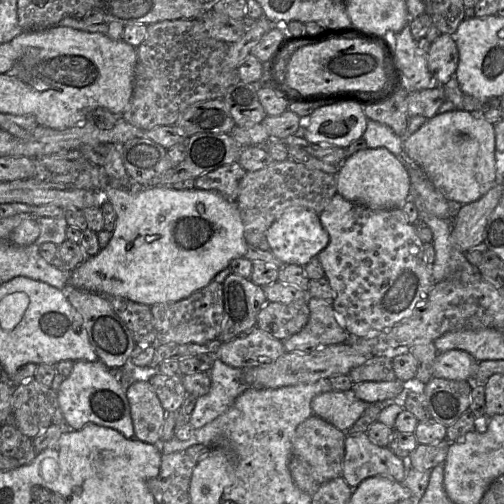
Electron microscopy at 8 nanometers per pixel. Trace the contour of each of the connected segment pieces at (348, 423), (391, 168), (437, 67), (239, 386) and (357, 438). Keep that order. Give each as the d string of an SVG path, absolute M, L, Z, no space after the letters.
M332 390L315 396L311 401L312 413L339 430L347 432L371 405L384 409L401 403L402 397L387 399L374 404L359 400L351 391Z
M366 148L347 156L337 173L337 193L375 210L402 208L409 198L410 177L404 164L386 148Z
M441 34L431 43L427 53L427 67L438 84L445 84L455 72L459 63L459 52L449 34Z
M216 359L210 370L211 386L207 394L198 397L189 424L201 428L225 413L235 399L249 387L243 382L243 370Z
M366 433L347 434L342 477L355 489L371 477L384 477L402 483L407 460L397 457L388 447L373 444Z

